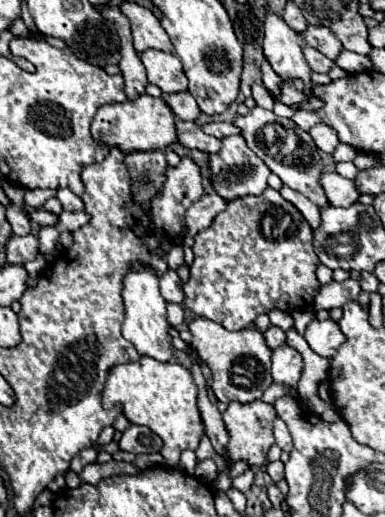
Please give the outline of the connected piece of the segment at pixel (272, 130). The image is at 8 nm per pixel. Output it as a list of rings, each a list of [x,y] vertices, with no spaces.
[[[255,107],[245,117],[237,117],[233,125],[241,129],[241,135],[247,147],[259,159],[263,159],[263,163],[283,181],[283,185],[303,193],[307,199],[311,199],[319,207],[327,205],[327,197],[323,195],[323,189],[319,187],[319,175],[321,175],[319,149],[315,147],[315,143],[311,143],[311,137],[307,131],[297,127],[291,119],[277,117],[273,111],[267,111],[261,107]]]

